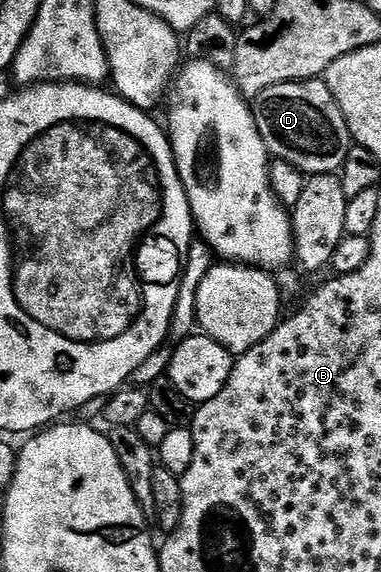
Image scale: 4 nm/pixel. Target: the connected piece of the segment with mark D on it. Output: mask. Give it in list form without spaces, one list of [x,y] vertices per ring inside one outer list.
[[[323,80],[275,84],[252,99],[259,136],[276,161],[294,166],[302,175],[337,174],[351,145],[343,112]]]

